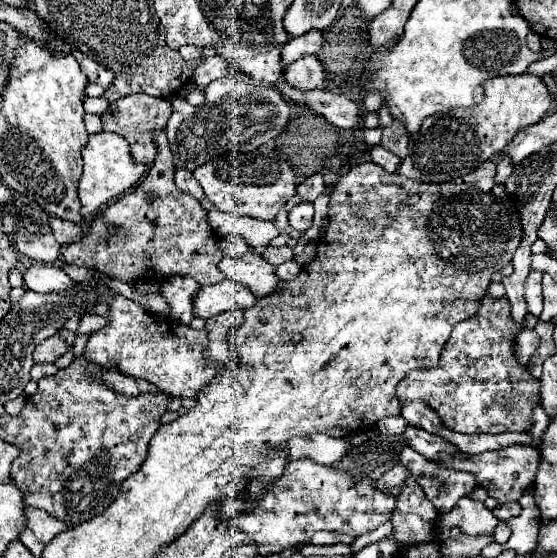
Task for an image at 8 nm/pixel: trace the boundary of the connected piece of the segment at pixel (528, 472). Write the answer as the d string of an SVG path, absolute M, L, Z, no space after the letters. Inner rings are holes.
M515 444L515 446L509 446L509 448L483 452L483 454L477 454L477 456L467 456L467 454L461 454L457 458L443 456L439 462L443 466L455 468L455 470L473 472L475 478L477 478L477 484L483 486L483 488L489 488L489 496L497 498L499 502L517 502L521 492L533 484L539 460L541 460L539 450L535 450L533 446L527 446L527 444Z

